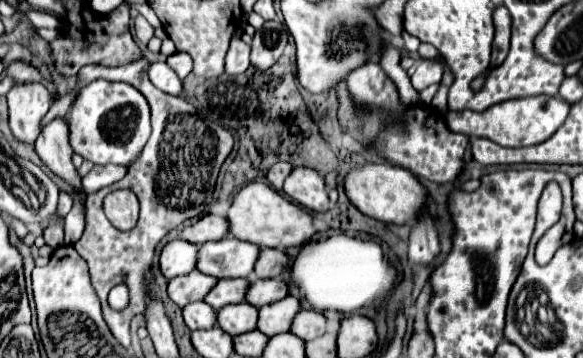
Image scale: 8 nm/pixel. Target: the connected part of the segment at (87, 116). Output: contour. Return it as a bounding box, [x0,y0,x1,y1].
[69,80,151,166]

